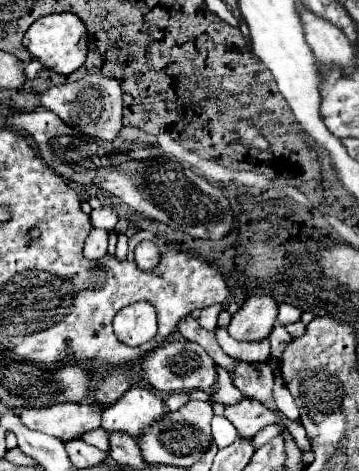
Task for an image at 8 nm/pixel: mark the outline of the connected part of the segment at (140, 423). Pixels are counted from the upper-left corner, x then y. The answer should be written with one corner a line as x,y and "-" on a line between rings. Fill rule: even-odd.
133,387
117,403
103,411
101,427
107,433
125,431
137,439
141,431
161,419
163,413
165,405
159,395
155,395
151,389

